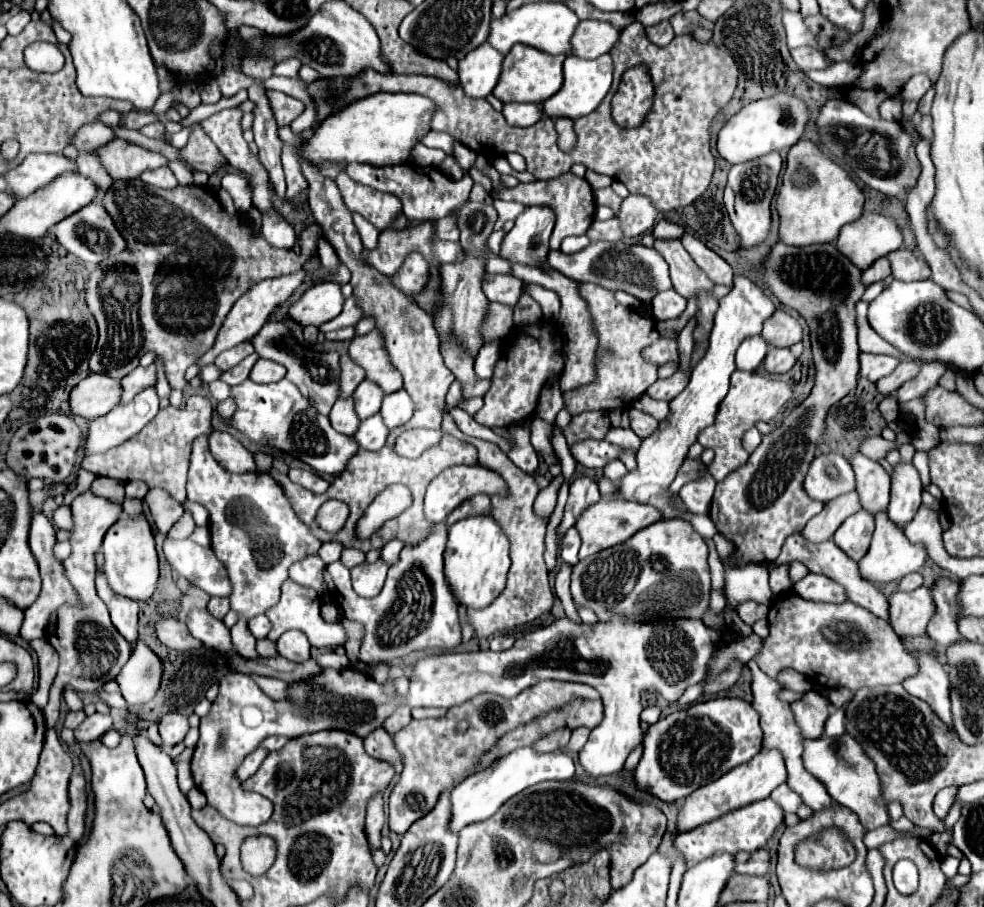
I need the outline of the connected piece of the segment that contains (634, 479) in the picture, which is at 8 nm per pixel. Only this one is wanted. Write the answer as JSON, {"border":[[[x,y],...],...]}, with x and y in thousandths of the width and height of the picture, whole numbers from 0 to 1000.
{"border":[[[747,304],[745,309],[745,320],[731,331],[731,342],[727,346],[727,359],[723,366],[721,375],[721,386],[718,390],[708,399],[704,406],[704,415],[698,423],[698,428],[682,441],[682,456],[676,465],[670,467],[670,472],[651,487],[647,496],[647,518],[637,520],[631,529],[625,531],[625,545],[621,549],[627,551],[639,551],[639,553],[649,553],[649,556],[660,556],[668,558],[676,571],[684,571],[684,558],[688,556],[690,560],[696,560],[690,545],[682,545],[678,538],[686,529],[686,523],[690,514],[694,512],[700,492],[708,485],[708,479],[716,472],[723,470],[727,463],[727,454],[731,443],[737,439],[741,430],[741,417],[747,408],[747,388],[755,373],[773,368],[775,353],[779,353],[788,344],[788,335],[784,326],[769,315],[763,307],[759,304]]]}

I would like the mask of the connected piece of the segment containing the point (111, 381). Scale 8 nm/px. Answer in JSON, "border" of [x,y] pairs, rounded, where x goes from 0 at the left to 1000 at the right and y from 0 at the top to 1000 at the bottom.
{"border":[[[95,410],[72,430],[72,456],[97,463],[113,454],[123,441],[123,421],[105,410]]]}

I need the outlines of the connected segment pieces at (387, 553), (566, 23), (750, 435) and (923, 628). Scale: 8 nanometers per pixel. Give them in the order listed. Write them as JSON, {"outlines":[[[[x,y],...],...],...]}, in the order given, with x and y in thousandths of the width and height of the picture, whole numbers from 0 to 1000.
{"outlines":[[[[397,595],[397,598],[393,598],[393,600],[389,602],[386,614],[395,617],[395,620],[399,622],[399,620],[405,615],[405,609],[408,609],[410,602],[412,602],[412,600],[410,600],[408,595]]],[[[544,2],[538,7],[529,7],[521,15],[513,15],[507,22],[499,24],[499,37],[495,42],[505,55],[515,60],[523,49],[536,49],[542,53],[550,53],[560,60],[580,60],[582,49],[580,42],[588,29],[588,18],[574,2]]],[[[765,472],[765,474],[759,474],[759,476],[757,476],[755,492],[757,492],[757,496],[759,496],[759,498],[765,498],[765,496],[771,492],[771,487],[773,487],[773,479],[769,476],[769,472]]],[[[934,646],[928,653],[910,653],[903,657],[905,690],[908,695],[924,701],[936,701],[942,697],[942,688],[950,679],[950,664],[946,648]]]]}

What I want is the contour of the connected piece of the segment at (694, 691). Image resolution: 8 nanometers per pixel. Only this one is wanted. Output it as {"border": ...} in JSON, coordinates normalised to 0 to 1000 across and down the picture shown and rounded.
{"border":[[[708,754],[708,756],[702,756],[700,761],[696,761],[696,765],[688,772],[688,776],[690,778],[702,778],[710,767],[712,767],[714,763],[712,763],[712,754]]]}

